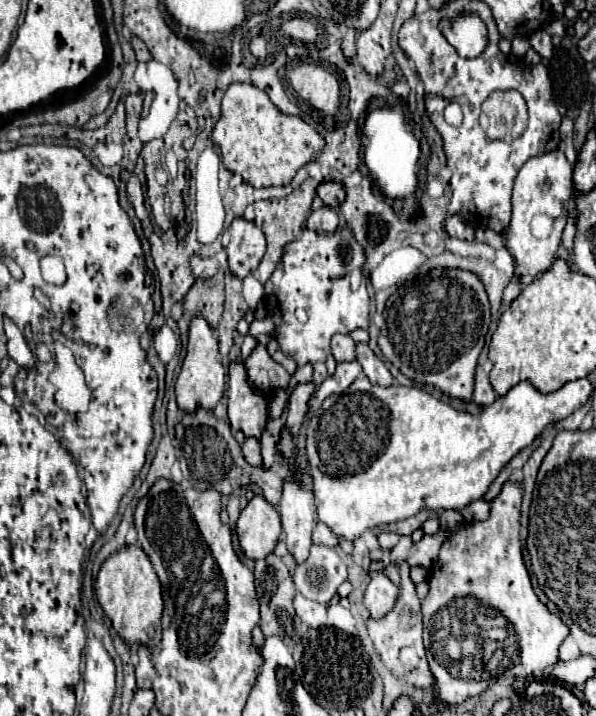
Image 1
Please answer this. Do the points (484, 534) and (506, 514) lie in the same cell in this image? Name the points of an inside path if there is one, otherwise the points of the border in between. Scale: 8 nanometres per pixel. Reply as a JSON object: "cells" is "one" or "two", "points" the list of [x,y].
{"cells":"one","points":[[493,523]]}

